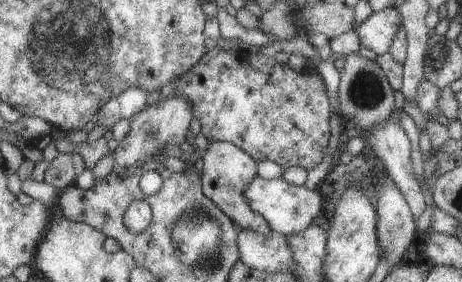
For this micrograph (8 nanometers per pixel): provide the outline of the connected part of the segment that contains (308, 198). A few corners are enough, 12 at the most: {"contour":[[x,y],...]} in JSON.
{"contour":[[283,178],[250,179],[246,204],[272,232],[311,225],[322,197]]}

